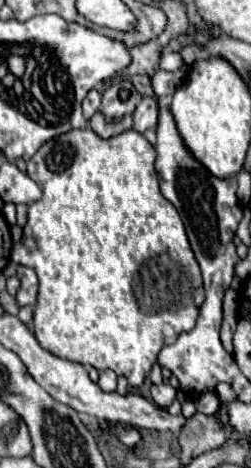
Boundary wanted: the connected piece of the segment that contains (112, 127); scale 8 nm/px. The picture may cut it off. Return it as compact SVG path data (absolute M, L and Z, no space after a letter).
M95 113L95 115L89 119L89 125L91 125L91 129L93 129L99 137L109 139L109 137L119 135L119 133L123 133L125 129L129 129L129 127L133 125L133 121L131 121L131 115L129 115L129 117L123 117L121 123L107 123L101 113Z

